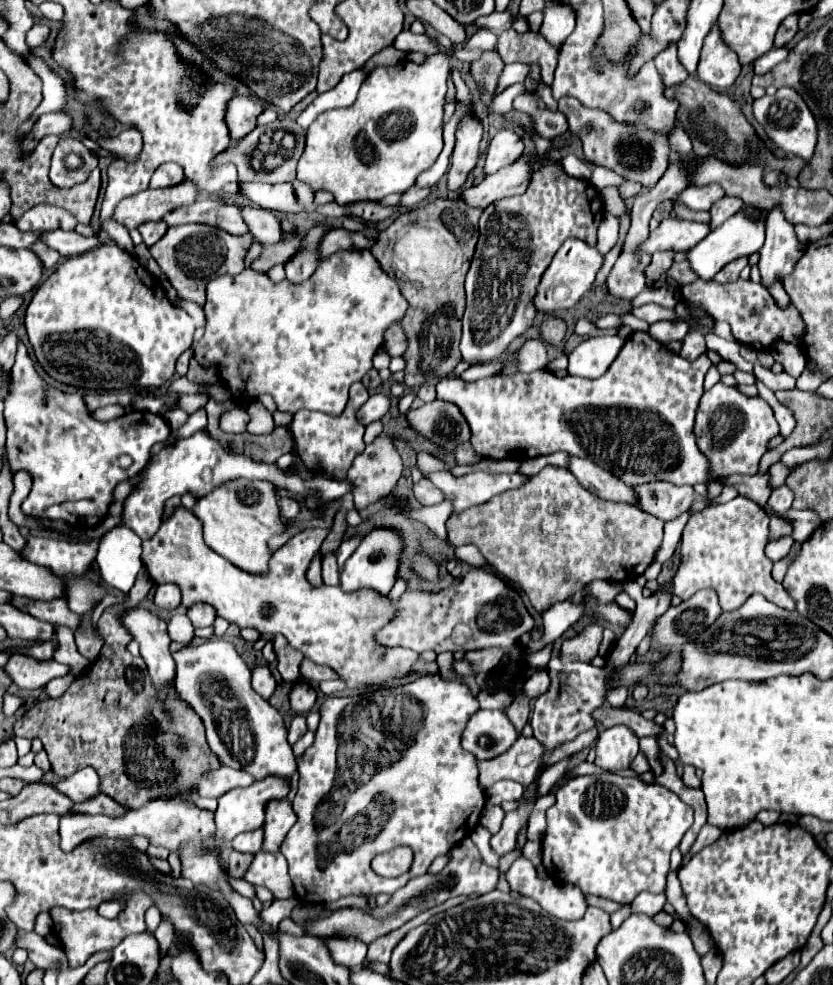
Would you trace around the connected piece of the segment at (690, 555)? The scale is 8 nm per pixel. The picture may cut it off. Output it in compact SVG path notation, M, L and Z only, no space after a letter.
M740 495L728 503L692 513L682 535L680 571L674 575L674 595L686 601L696 591L712 587L720 597L722 611L734 611L744 603L744 599L748 599L748 595L760 593L770 603L792 611L796 603L784 587L772 579L772 561L764 555L764 547L768 543L768 523L770 517L752 499Z

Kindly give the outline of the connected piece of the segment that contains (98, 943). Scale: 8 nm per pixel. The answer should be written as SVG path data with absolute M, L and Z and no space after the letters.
M134 891L132 895L128 895L126 909L116 919L106 919L106 917L98 915L96 909L70 911L66 907L52 907L50 917L54 921L54 931L58 933L58 939L62 941L62 947L64 947L64 951L68 955L70 967L72 969L80 967L80 965L84 965L88 961L90 955L94 955L98 951L112 951L124 937L128 937L132 933L146 931L144 913L152 905L154 905L154 899L150 895L144 895L142 891Z

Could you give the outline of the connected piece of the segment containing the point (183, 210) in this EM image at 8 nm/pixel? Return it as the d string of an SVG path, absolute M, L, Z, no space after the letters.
M200 193L196 203L176 207L168 215L164 215L168 225L184 225L184 223L204 223L212 227L220 227L232 235L248 233L248 225L240 215L238 203L226 203L220 195Z

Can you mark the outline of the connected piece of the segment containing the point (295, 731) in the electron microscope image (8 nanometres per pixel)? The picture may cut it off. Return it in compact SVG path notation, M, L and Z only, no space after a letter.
M296 715L292 719L292 725L288 729L288 737L286 739L288 739L290 745L294 745L296 739L300 739L304 733L306 733L306 717L304 715Z

